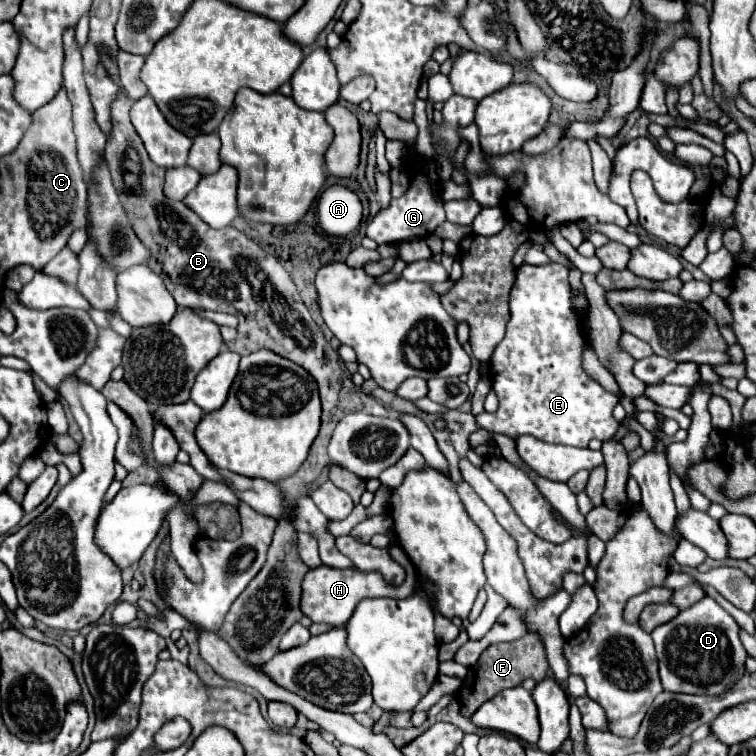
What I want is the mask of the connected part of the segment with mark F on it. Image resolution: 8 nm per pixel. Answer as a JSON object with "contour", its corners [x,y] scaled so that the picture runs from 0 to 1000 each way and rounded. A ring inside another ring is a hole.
{"contour":[[[701,836],[698,841],[680,847],[680,849],[651,852],[648,857],[643,857],[638,862],[632,878],[619,886],[619,894],[614,897],[611,910],[606,913],[611,944],[622,950],[643,926],[653,923],[659,915],[664,915],[669,910],[680,910],[680,907],[690,905],[690,899],[696,899],[696,897],[714,902],[725,894],[725,889],[728,889],[728,881],[722,873],[722,860],[720,860],[720,852],[712,839]]]}

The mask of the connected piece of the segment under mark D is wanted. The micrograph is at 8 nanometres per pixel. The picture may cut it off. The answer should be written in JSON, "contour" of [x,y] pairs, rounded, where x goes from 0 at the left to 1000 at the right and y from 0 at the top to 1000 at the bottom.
{"contour":[[[931,788],[894,817],[862,833],[862,847],[870,868],[873,902],[881,915],[902,918],[952,918],[968,910],[987,884],[987,860],[976,844],[979,828],[974,820],[939,788]]]}

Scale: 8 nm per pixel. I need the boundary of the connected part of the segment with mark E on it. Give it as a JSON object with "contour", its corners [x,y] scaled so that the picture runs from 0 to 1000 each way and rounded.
{"contour":[[[690,349],[688,354],[683,354],[683,370],[680,370],[680,378],[675,384],[675,426],[669,429],[669,450],[661,452],[661,458],[656,458],[653,468],[651,468],[651,476],[648,476],[648,484],[651,484],[651,516],[656,519],[659,529],[661,529],[661,537],[656,545],[651,548],[635,548],[630,550],[630,558],[640,566],[640,569],[648,569],[648,571],[661,571],[661,574],[672,574],[677,579],[688,577],[688,574],[704,574],[706,579],[712,582],[720,582],[720,585],[728,585],[728,587],[746,587],[746,590],[762,590],[762,593],[778,593],[778,585],[783,579],[791,579],[791,582],[804,582],[815,574],[817,569],[817,558],[812,556],[810,550],[810,542],[812,537],[817,534],[817,524],[804,519],[794,505],[788,505],[786,500],[780,500],[772,487],[770,487],[770,471],[775,463],[783,463],[783,455],[770,444],[767,439],[767,415],[757,407],[757,381],[751,376],[751,357],[743,352],[743,349],[720,349],[720,352],[701,352],[701,349]]]}

